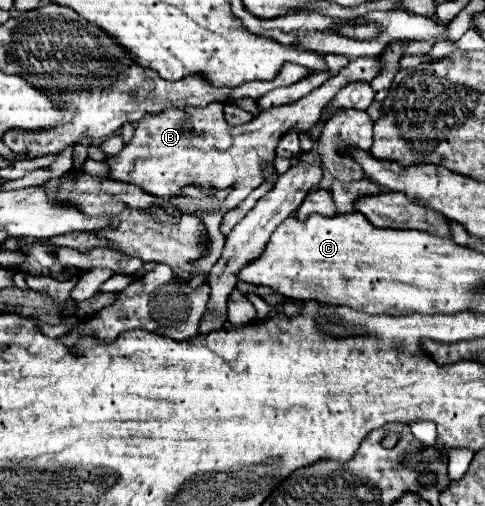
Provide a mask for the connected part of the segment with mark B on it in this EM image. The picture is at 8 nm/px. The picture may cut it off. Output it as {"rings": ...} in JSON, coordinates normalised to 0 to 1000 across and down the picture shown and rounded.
{"rings":[[[781,111],[777,115],[736,115],[715,134],[707,134],[699,146],[682,150],[670,166],[662,166],[658,174],[649,174],[633,190],[616,194],[612,202],[600,202],[600,206],[588,206],[588,209],[563,209],[555,217],[538,217],[518,241],[509,241],[501,249],[472,249],[472,245],[464,245],[460,202],[435,202],[423,213],[353,213],[353,217],[332,221],[332,225],[295,229],[287,237],[287,249],[282,249],[278,265],[274,265],[274,277],[249,296],[249,304],[216,316],[216,324],[229,328],[229,348],[225,352],[245,356],[245,360],[262,360],[262,364],[278,364],[278,368],[303,375],[307,383],[315,383],[324,391],[377,387],[373,372],[394,368],[394,364],[414,372],[419,383],[427,383],[427,387],[443,383],[443,375],[476,372],[476,379],[468,383],[468,395],[460,399],[460,407],[452,407],[447,415],[414,423],[414,431],[419,431],[419,439],[423,439],[423,447],[431,455],[435,484],[431,502],[410,514],[402,514],[402,518],[394,518],[394,524],[410,536],[431,542],[435,530],[456,508],[464,484],[466,470],[452,455],[460,423],[468,415],[476,415],[476,411],[489,411],[489,403],[497,403],[530,368],[538,368],[538,360],[542,360],[538,324],[542,320],[563,320],[571,277],[579,277],[579,269],[588,269],[588,261],[604,261],[604,253],[612,253],[616,261],[637,261],[658,241],[658,233],[666,225],[666,213],[678,209],[678,202],[695,190],[695,182],[707,170],[715,170],[724,162],[765,162],[786,138],[790,138],[790,126],[786,126]]]}

